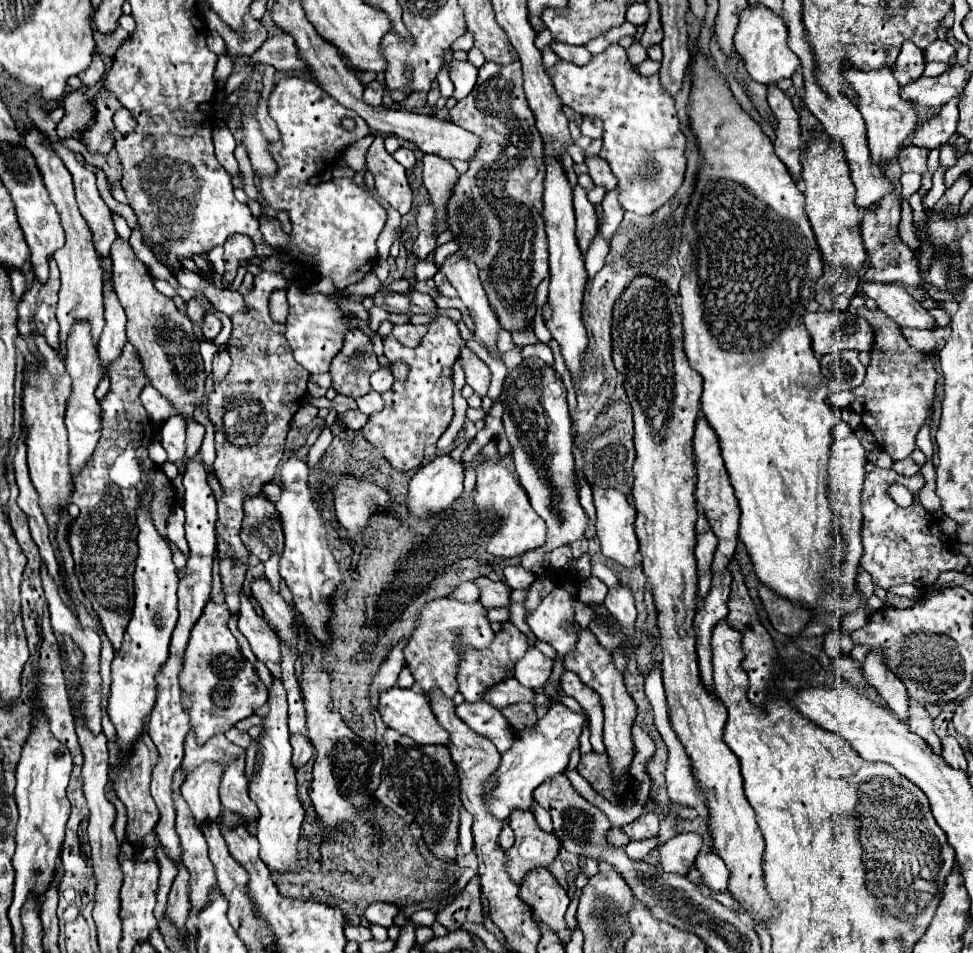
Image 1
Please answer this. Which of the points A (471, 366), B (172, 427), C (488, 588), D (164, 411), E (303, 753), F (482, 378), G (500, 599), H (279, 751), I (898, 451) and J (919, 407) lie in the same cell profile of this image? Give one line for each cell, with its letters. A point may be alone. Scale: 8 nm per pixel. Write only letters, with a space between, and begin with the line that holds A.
A F
B
C G
D
E
H
I J

